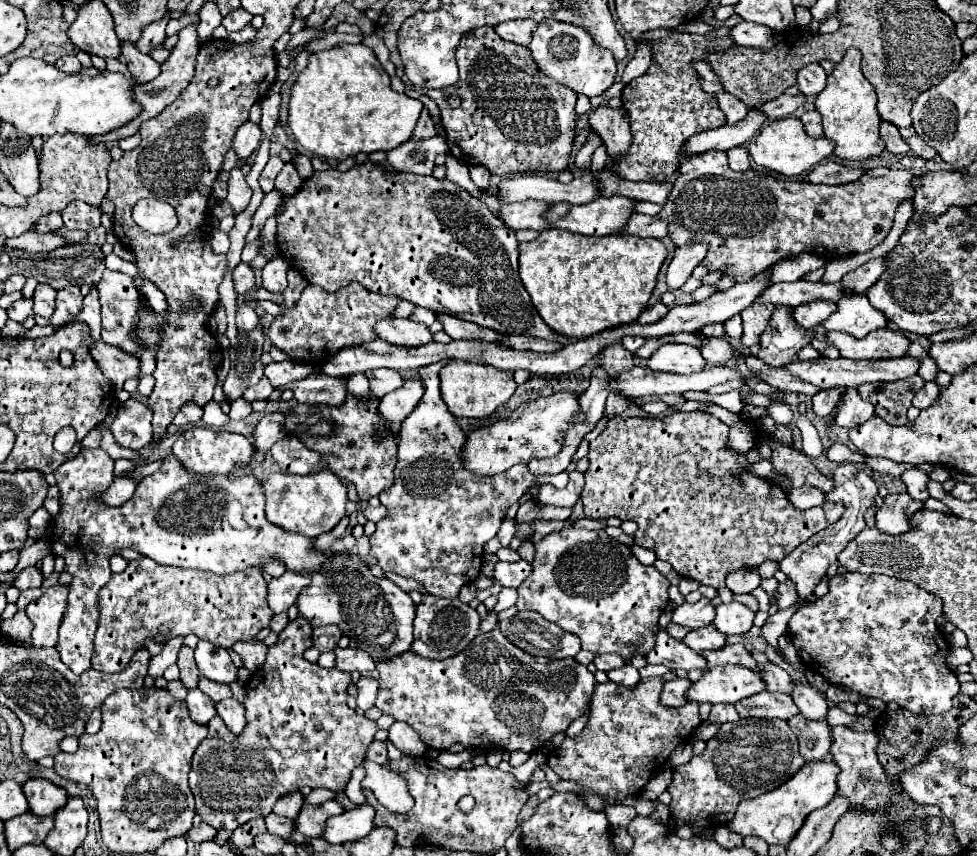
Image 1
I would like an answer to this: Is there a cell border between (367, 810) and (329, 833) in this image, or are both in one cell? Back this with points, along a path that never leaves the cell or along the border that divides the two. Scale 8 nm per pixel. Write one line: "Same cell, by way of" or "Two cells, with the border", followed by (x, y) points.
Same cell, by way of (348, 824)

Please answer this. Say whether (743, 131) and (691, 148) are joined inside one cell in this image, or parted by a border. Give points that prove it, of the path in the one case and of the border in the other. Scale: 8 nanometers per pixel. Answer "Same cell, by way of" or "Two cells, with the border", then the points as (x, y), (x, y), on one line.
Same cell, by way of (717, 137)

